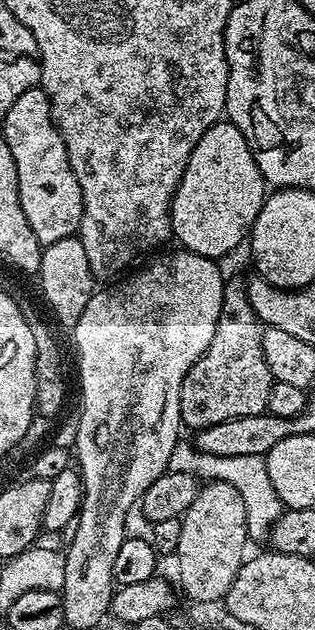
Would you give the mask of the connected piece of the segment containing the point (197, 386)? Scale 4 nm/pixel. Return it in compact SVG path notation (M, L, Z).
M229 278L224 284L222 313L216 322L214 341L210 341L210 349L202 353L202 357L190 369L190 373L186 373L180 386L181 424L185 428L192 427L191 430L197 432L204 427L218 425L222 421L265 414L273 382L274 376L270 373L270 365L266 365L266 357L262 353L262 324L254 313L254 305L250 305L248 284L243 278Z

